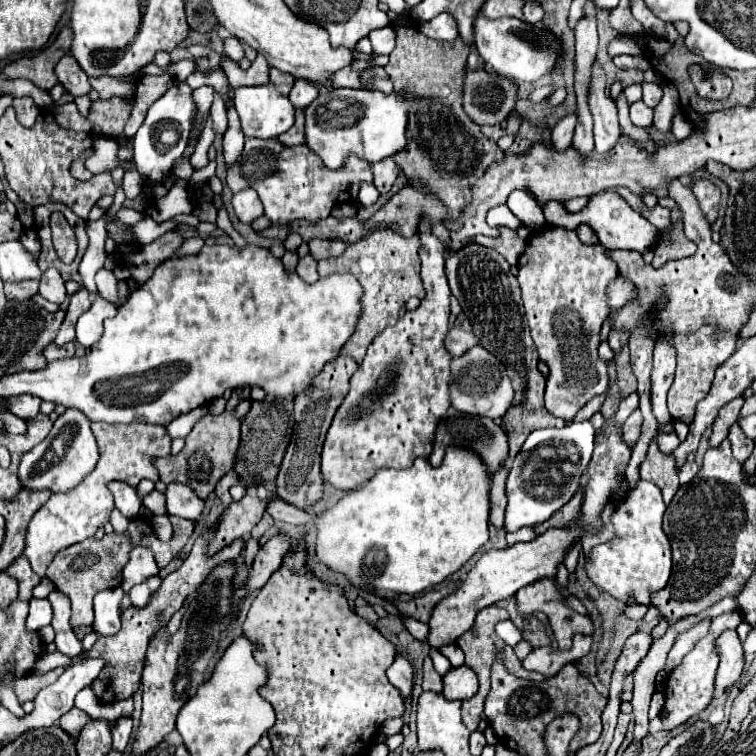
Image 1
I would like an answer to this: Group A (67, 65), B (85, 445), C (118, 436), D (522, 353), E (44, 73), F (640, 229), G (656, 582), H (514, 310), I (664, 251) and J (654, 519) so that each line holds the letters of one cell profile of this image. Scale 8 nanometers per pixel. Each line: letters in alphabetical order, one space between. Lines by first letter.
A
B
C
D H
E
F
G J
I

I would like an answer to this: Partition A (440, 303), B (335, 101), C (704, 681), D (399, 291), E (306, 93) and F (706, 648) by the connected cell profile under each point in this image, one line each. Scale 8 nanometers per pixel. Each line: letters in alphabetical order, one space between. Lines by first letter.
A
B
C F
D
E

